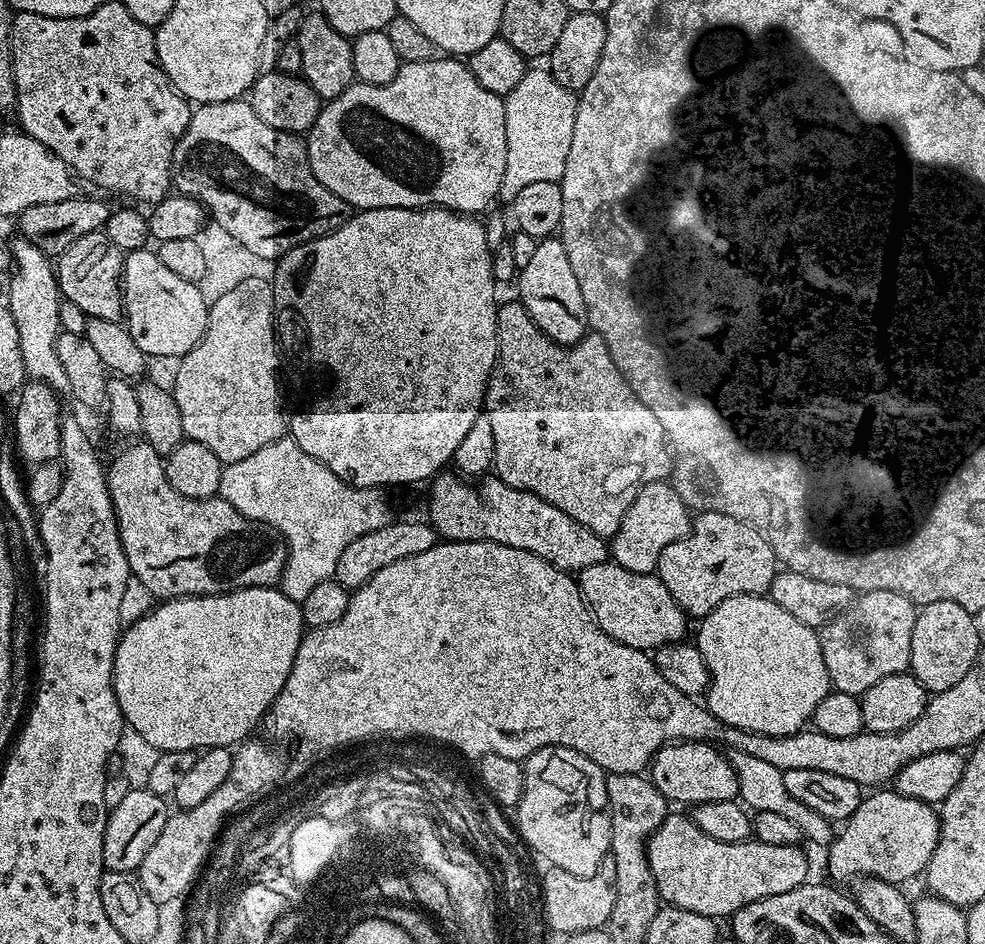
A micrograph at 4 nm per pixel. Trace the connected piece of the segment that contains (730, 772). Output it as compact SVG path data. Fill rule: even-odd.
M681 740L675 744L667 744L664 748L656 751L656 757L652 759L650 765L650 779L669 802L676 800L680 804L695 806L705 804L706 802L726 802L727 800L736 800L739 797L738 774L734 774L734 766L727 755L723 756L719 752L719 747L713 746L708 742L699 740Z

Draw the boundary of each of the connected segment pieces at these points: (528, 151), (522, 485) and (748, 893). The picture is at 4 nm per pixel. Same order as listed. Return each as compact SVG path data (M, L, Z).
M529 67L522 82L510 90L504 101L506 110L506 174L502 174L499 199L510 202L525 186L533 182L558 182L564 177L566 157L574 138L574 118L578 100L569 88L564 88L552 77L551 71Z
M513 302L500 304L496 310L496 365L492 368L492 377L488 380L488 388L484 391L483 415L490 418L490 426L494 430L494 465L495 475L500 477L502 482L514 486L523 492L532 492L538 498L550 502L562 514L570 514L574 522L586 526L586 530L593 532L595 536L611 538L622 526L622 518L626 510L634 502L634 498L640 492L642 486L659 480L667 481L672 474L672 450L668 447L668 439L664 437L662 422L658 422L656 412L650 410L633 392L631 386L626 382L624 375L618 370L606 342L595 334L586 334L576 344L563 345L555 344L551 338L530 318L528 311L523 304Z
M670 814L648 839L650 868L654 870L654 880L660 891L661 901L673 908L694 910L713 918L730 918L750 902L758 902L774 894L786 894L786 890L802 887L809 879L808 856L802 849L800 846L770 846L755 838L742 842L718 842L710 838L710 834L698 830L688 814Z

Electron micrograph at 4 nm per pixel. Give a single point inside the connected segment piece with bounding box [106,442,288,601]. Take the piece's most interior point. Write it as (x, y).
(176, 546)

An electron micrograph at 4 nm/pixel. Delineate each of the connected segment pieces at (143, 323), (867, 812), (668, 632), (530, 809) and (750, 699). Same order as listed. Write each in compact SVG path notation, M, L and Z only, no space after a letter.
M142 247L125 255L122 291L123 323L130 338L138 342L138 350L142 350L145 357L179 358L186 355L202 338L208 321L209 301L202 298L199 284L191 284L186 282L186 278L178 278L178 274L171 272L156 257L155 251Z
M888 790L865 795L858 810L854 810L849 820L843 821L841 828L844 829L841 832L839 829L832 843L827 845L828 872L833 881L871 878L904 886L907 880L927 869L940 837L937 809L918 798L906 798L901 792L884 791Z
M615 562L586 566L578 573L580 593L592 616L610 638L631 648L655 650L664 644L679 644L685 639L684 631L689 617L674 602L670 590L655 574L634 574Z
M562 746L534 750L522 762L524 789L514 809L514 824L525 845L545 856L553 868L594 876L605 867L612 847L606 773L590 758Z
M764 594L726 598L726 602L719 604L709 616L703 617L699 624L694 643L708 667L710 683L706 706L714 718L732 728L767 736L789 736L801 731L811 721L818 702L822 702L830 691L817 629L802 626L798 618L786 614L782 606Z

